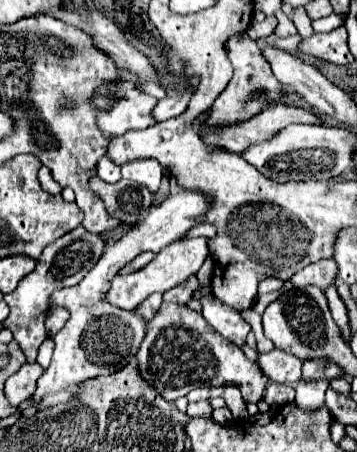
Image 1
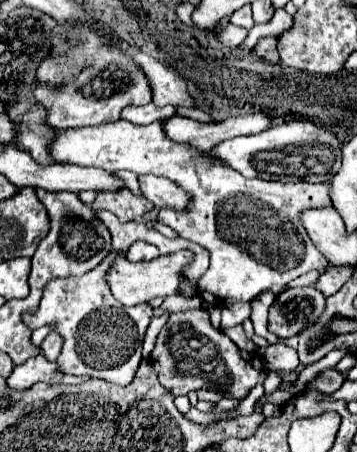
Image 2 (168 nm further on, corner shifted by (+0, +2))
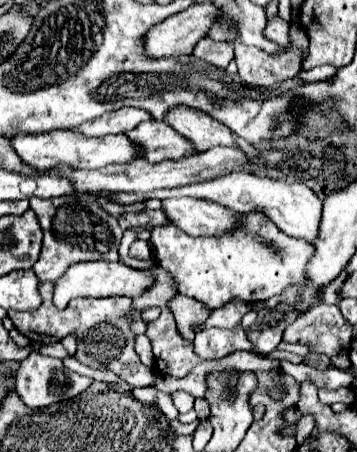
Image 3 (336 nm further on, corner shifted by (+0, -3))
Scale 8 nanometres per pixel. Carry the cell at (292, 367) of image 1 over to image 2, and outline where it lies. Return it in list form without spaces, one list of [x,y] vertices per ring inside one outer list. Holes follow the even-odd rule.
[[[276,343],[276,345],[268,345],[264,349],[258,349],[260,359],[264,359],[264,365],[272,371],[294,371],[300,361],[296,355],[296,349],[284,345],[284,343]]]

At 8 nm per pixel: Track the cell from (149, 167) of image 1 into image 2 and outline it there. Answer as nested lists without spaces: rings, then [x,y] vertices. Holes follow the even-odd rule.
[[[140,175],[138,181],[144,197],[148,197],[148,201],[152,201],[160,209],[168,207],[174,211],[184,211],[184,207],[188,207],[190,203],[188,193],[180,191],[180,187],[176,187],[176,183],[172,183],[170,179],[156,175]]]

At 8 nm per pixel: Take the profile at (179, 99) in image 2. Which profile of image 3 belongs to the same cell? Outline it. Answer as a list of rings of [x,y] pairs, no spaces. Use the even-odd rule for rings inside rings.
[[[174,106],[164,114],[164,120],[176,128],[176,132],[188,136],[192,144],[196,144],[198,152],[204,152],[212,146],[234,146],[234,138],[230,128],[214,120],[210,114],[190,108],[190,106]]]

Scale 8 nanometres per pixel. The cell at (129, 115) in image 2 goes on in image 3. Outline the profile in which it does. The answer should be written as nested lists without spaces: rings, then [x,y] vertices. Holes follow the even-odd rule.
[[[120,108],[120,112],[112,112],[108,116],[100,116],[100,120],[90,120],[84,128],[74,128],[84,132],[86,136],[106,136],[106,134],[122,134],[136,128],[140,122],[152,120],[150,112],[140,108]]]

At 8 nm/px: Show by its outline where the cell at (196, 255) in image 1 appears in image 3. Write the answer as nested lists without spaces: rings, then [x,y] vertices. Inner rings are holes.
[[[90,262],[90,264],[74,264],[68,268],[68,272],[56,282],[54,286],[54,304],[58,308],[64,308],[72,298],[76,296],[92,296],[92,298],[110,298],[110,296],[128,296],[128,298],[138,298],[144,294],[152,284],[156,282],[154,270],[156,264],[152,264],[146,270],[134,270],[126,264],[120,262]]]

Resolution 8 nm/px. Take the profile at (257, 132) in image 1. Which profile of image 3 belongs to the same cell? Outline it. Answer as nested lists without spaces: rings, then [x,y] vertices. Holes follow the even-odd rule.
[[[144,122],[138,124],[128,138],[132,138],[136,144],[140,144],[146,150],[146,160],[150,162],[162,162],[162,160],[178,160],[184,156],[190,156],[196,152],[194,144],[170,128],[166,122]]]

